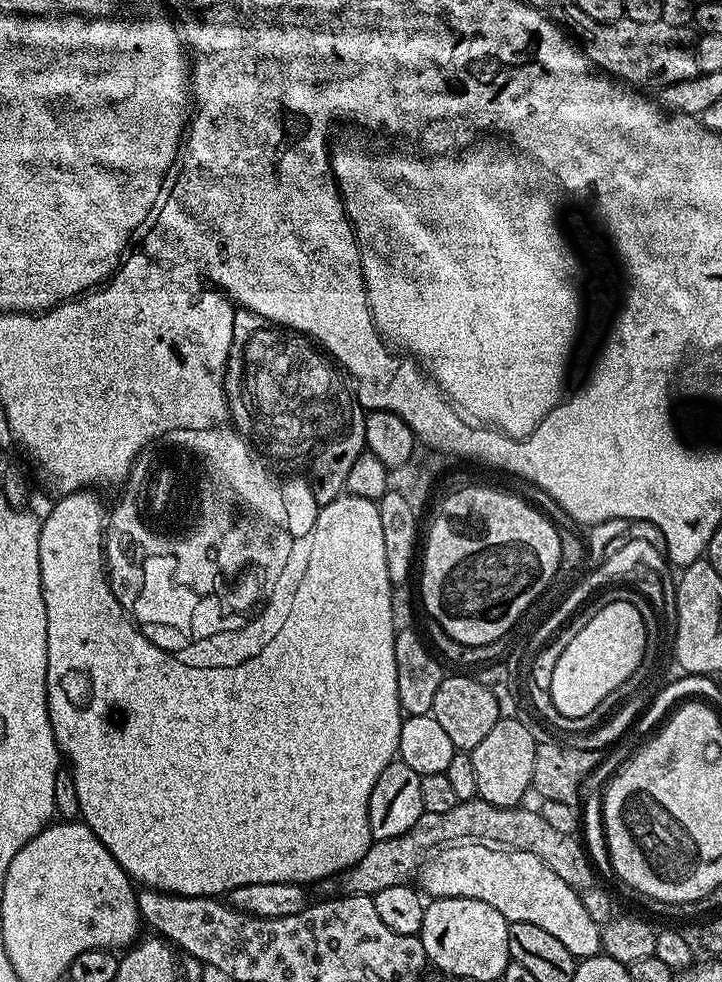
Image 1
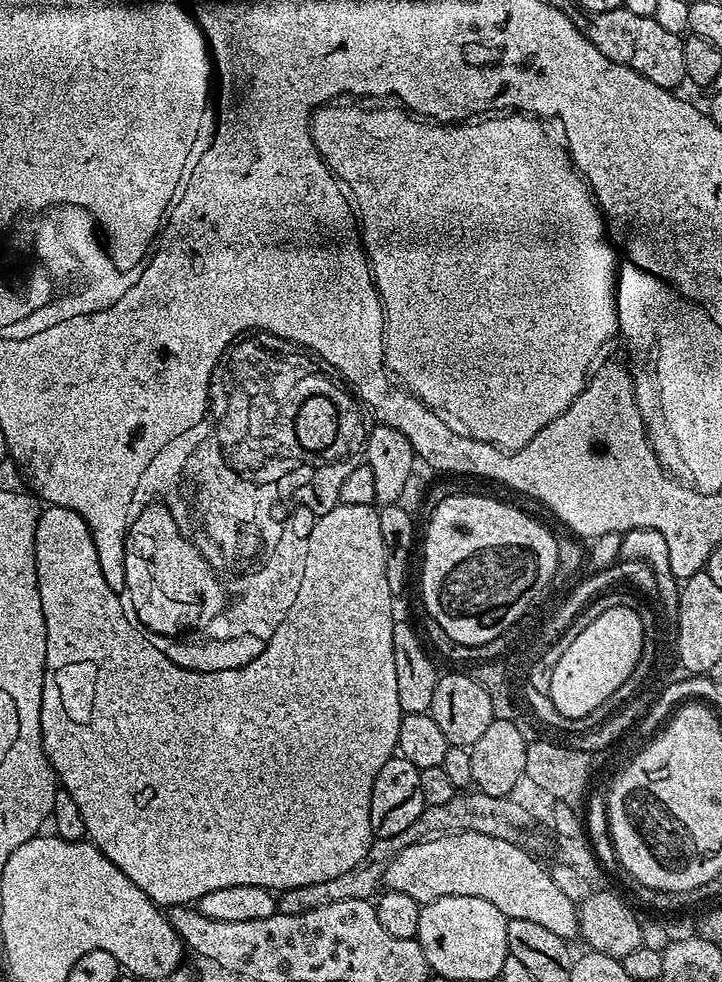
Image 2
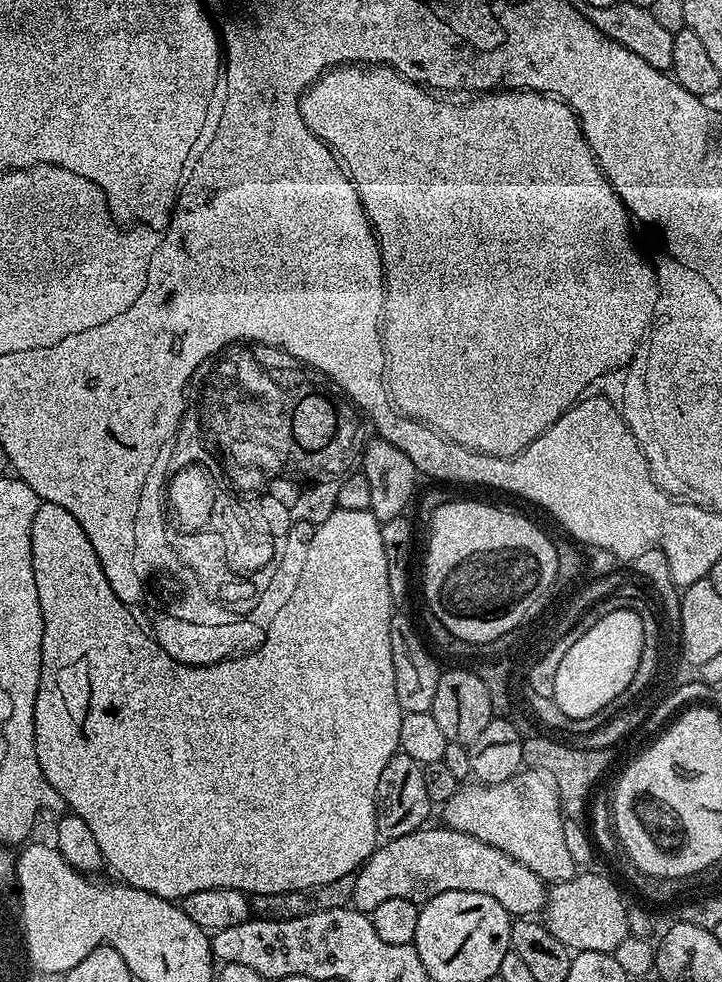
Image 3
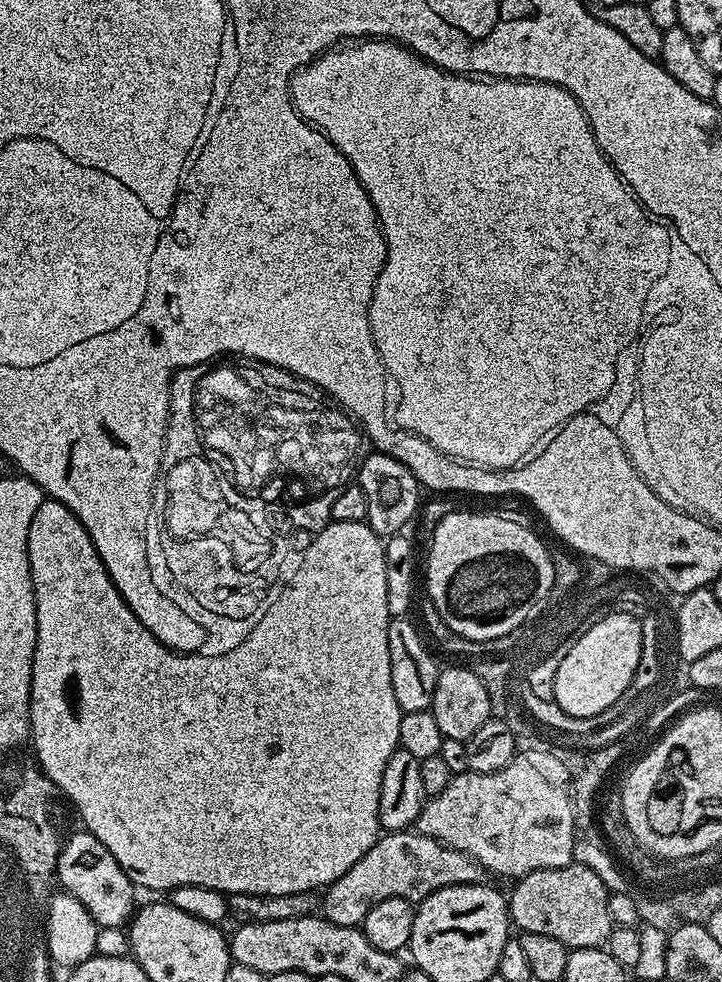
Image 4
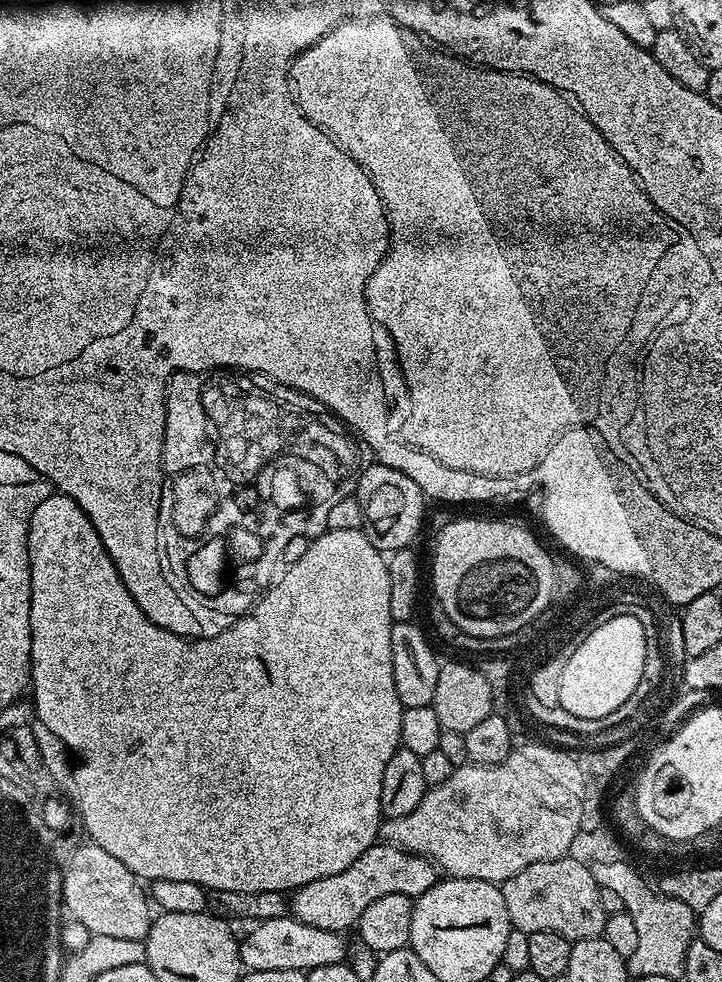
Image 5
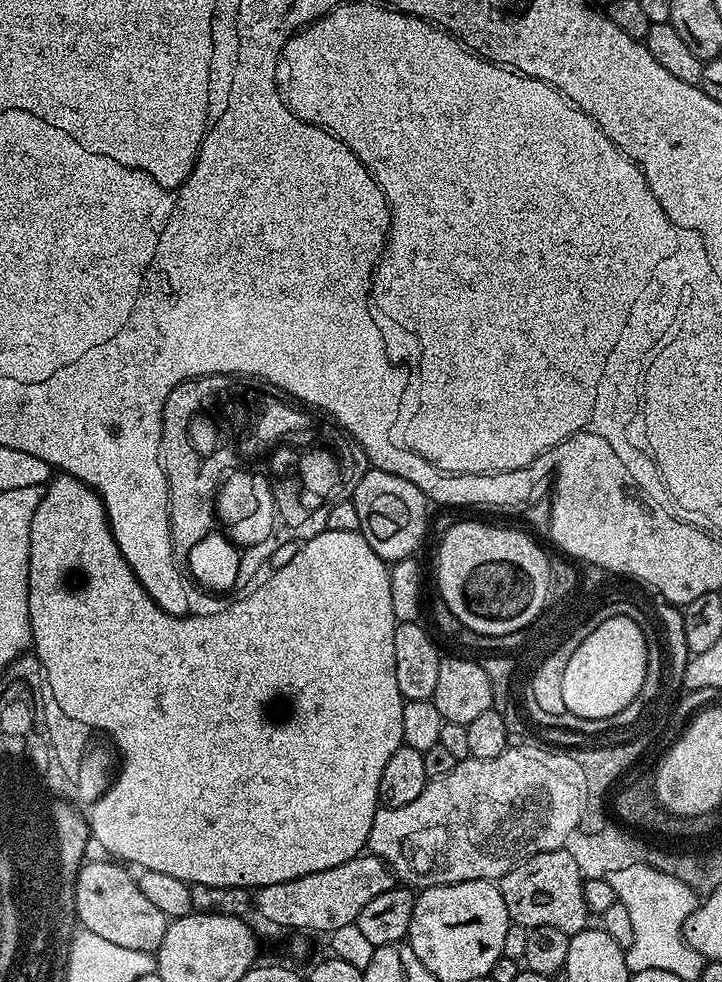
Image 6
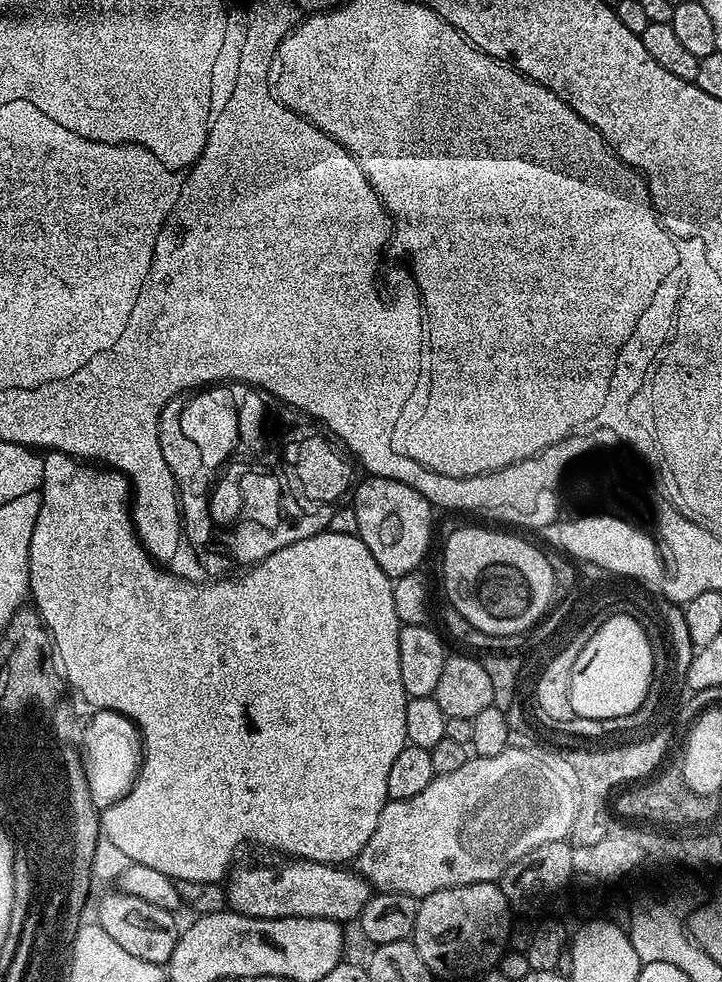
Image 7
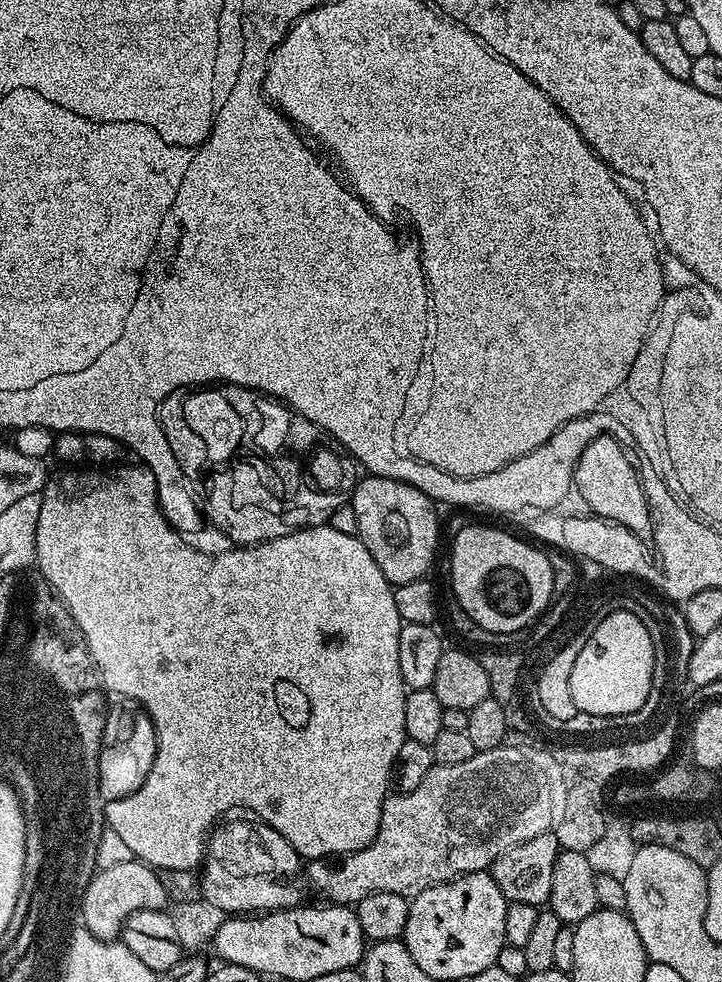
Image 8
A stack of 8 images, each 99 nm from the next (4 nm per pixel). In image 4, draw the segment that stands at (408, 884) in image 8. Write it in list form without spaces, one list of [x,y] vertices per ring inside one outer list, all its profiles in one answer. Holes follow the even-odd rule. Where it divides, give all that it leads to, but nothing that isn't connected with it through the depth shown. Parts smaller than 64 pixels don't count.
[[[551,751],[516,753],[516,757],[502,770],[490,774],[467,771],[453,775],[450,786],[425,803],[415,822],[415,831],[474,857],[489,873],[497,872],[500,876],[519,878],[534,870],[561,868],[573,863],[572,851],[578,839],[574,776],[568,773],[567,766],[555,756],[557,753]]]

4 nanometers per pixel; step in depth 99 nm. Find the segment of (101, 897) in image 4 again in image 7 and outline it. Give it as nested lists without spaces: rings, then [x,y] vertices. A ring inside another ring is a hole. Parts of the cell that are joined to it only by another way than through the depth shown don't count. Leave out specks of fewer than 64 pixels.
[[[113,890],[101,898],[96,922],[122,950],[144,962],[164,966],[167,965],[170,954],[174,954],[178,935],[176,918],[173,913],[162,910],[162,906],[153,906],[151,902],[142,902],[142,898],[134,898],[125,892]]]

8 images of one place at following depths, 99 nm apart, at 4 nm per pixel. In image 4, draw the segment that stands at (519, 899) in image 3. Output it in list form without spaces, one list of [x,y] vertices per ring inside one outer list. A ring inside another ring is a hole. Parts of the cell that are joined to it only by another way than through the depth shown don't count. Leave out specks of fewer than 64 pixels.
[[[415,830],[389,832],[380,839],[322,892],[322,915],[338,926],[363,925],[366,914],[385,898],[406,898],[413,902],[426,899],[443,888],[459,884],[479,884],[485,879],[485,868],[472,856],[462,854]]]

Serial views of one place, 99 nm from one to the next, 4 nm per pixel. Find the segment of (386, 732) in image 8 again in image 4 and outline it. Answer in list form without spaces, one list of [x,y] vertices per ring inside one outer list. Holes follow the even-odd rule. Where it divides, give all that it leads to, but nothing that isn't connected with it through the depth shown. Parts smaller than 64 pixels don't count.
[[[46,498],[42,502],[42,506],[38,506],[38,510],[34,514],[34,522],[30,522],[28,561],[30,562],[30,574],[34,582],[34,598],[36,599],[36,649],[32,659],[32,689],[30,690],[30,714],[28,715],[30,745],[32,744],[33,750],[36,751],[36,760],[40,763],[41,770],[48,775],[46,776],[47,779],[55,784],[63,795],[64,792],[68,795],[70,803],[76,804],[77,810],[80,811],[80,820],[84,823],[81,825],[110,850],[115,861],[130,877],[137,889],[149,888],[152,892],[168,894],[178,886],[210,886],[225,894],[237,892],[251,896],[277,896],[278,894],[298,894],[299,892],[323,890],[338,878],[342,878],[342,874],[346,874],[346,870],[350,870],[350,866],[354,866],[354,862],[358,862],[358,858],[362,858],[362,854],[366,854],[366,850],[370,850],[370,846],[374,846],[374,842],[380,839],[382,835],[380,819],[378,818],[382,774],[386,774],[386,762],[390,762],[390,758],[400,748],[398,726],[402,715],[398,706],[398,698],[394,698],[394,682],[390,682],[390,646],[388,645],[390,617],[386,606],[384,540],[376,535],[376,531],[367,522],[332,520],[322,531],[313,535],[310,546],[302,553],[301,560],[304,561],[301,562],[300,569],[293,574],[288,589],[276,601],[273,599],[263,609],[258,626],[254,626],[254,630],[250,630],[248,637],[238,646],[234,646],[234,650],[228,652],[220,650],[217,656],[173,652],[165,644],[158,642],[158,638],[154,638],[154,634],[150,634],[150,630],[146,630],[146,626],[142,626],[142,622],[138,622],[138,618],[134,618],[134,610],[130,610],[130,606],[122,598],[122,594],[118,594],[102,558],[98,558],[98,550],[94,546],[90,534],[86,534],[82,522],[78,522],[78,518],[69,508],[62,506],[62,502]]]

